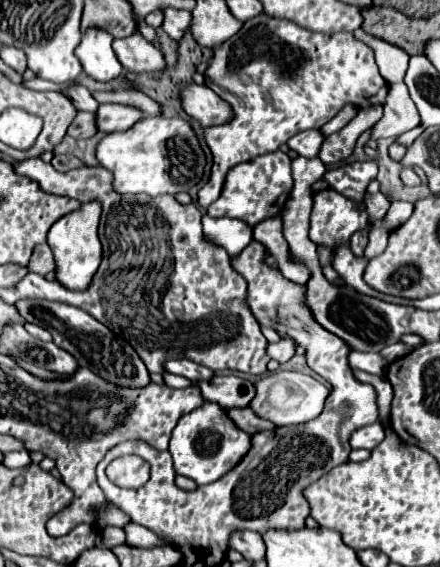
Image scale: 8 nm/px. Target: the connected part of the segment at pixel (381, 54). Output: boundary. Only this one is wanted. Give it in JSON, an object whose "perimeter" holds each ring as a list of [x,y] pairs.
{"perimeter":[[[362,29],[354,31],[354,37],[362,43],[366,43],[376,57],[376,63],[380,67],[380,73],[384,75],[384,79],[388,83],[396,83],[396,81],[404,81],[406,69],[408,69],[408,61],[410,55],[406,55],[406,51],[402,51],[400,47],[394,47],[386,41],[380,41],[372,35],[366,35]]]}

